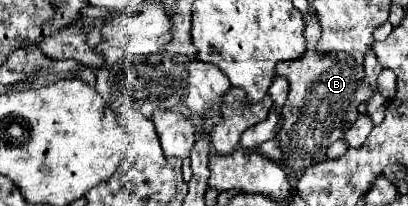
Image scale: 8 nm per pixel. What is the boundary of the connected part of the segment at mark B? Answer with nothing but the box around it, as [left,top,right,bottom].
[275,18,371,174]

